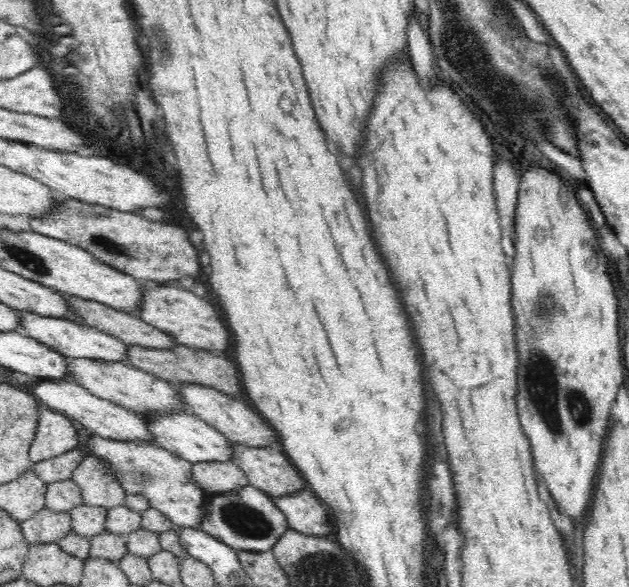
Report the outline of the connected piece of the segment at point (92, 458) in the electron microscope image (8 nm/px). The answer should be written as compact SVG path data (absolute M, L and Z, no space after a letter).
M87 455L75 468L71 479L81 487L85 505L113 508L123 505L126 492L117 477L109 473L109 465L95 455Z

